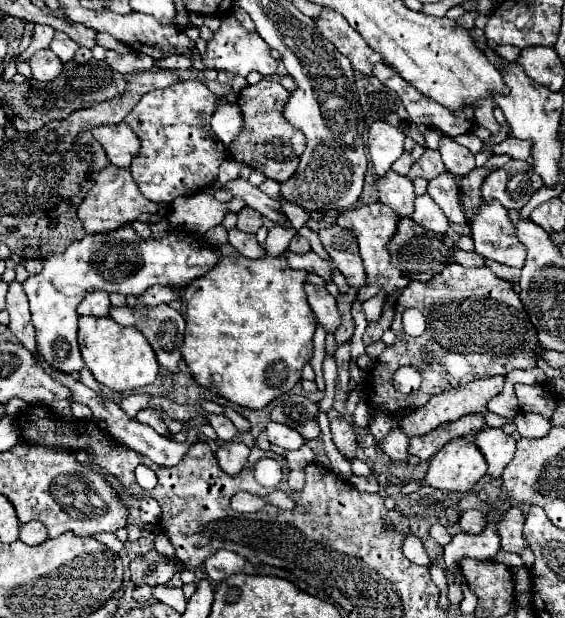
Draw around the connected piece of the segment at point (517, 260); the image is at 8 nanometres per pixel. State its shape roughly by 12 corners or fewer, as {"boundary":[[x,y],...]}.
{"boundary":[[482,200],[472,216],[474,250],[522,268],[526,248],[508,210]]}

